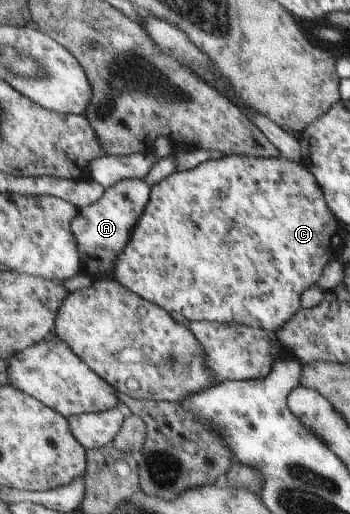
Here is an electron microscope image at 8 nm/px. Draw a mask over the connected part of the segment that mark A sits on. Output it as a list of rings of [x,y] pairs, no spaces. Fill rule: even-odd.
[[[126,179],[111,186],[92,204],[79,210],[71,220],[71,229],[79,249],[80,273],[96,278],[99,275],[114,274],[117,257],[132,240],[143,211],[150,202],[151,185],[144,179]]]

